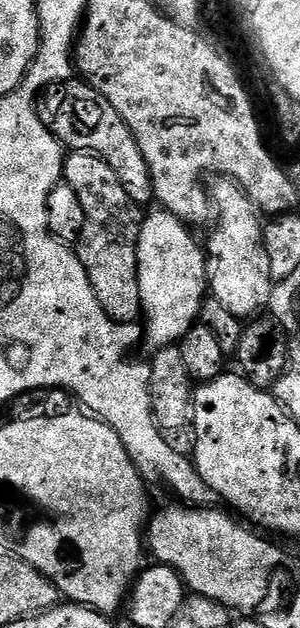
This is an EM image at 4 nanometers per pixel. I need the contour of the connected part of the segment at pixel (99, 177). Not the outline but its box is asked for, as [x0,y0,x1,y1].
[62,152,145,322]

